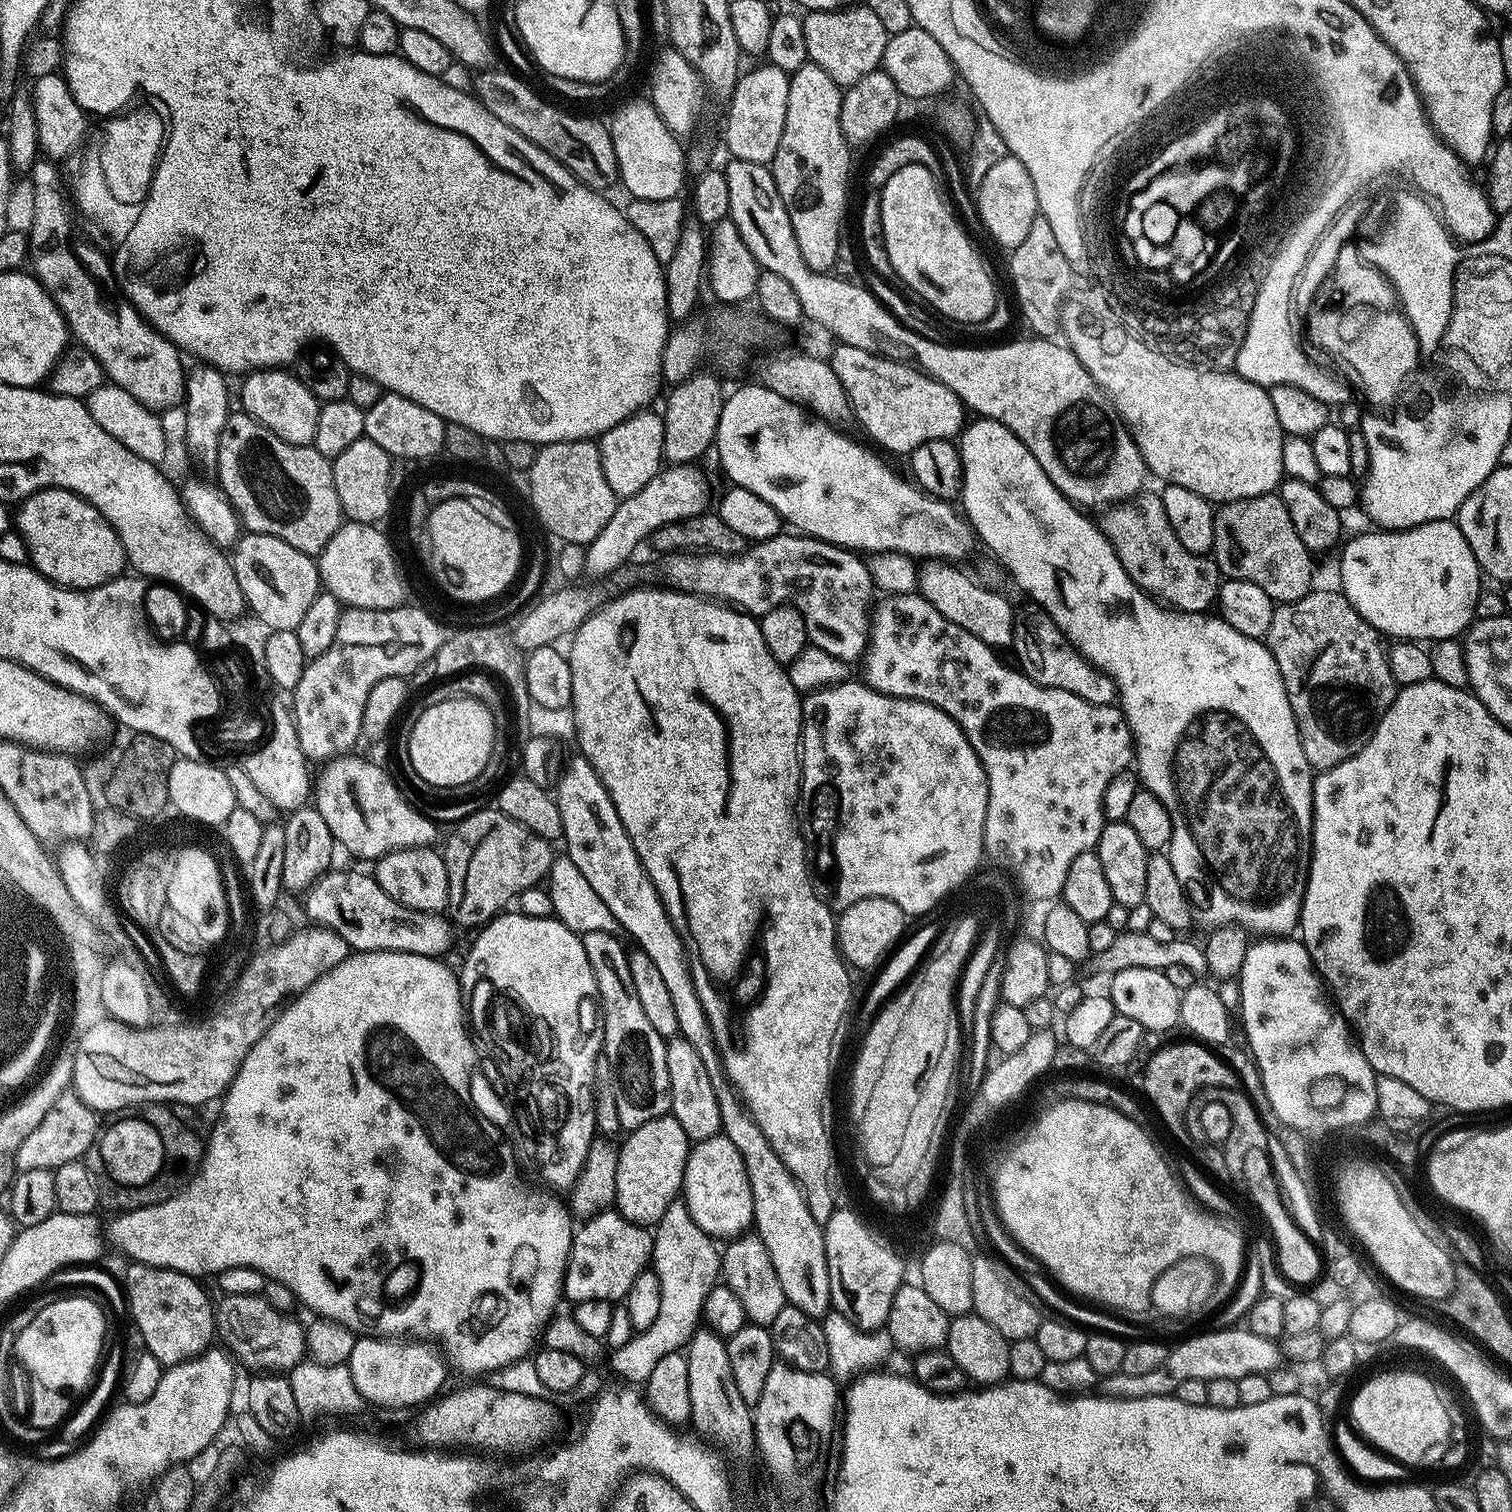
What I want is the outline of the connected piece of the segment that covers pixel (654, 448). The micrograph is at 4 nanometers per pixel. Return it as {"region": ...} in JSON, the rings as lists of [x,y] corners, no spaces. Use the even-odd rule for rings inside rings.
{"region":[[[636,410],[599,437],[602,474],[617,498],[638,494],[662,470],[666,454],[664,418],[659,411]],[[661,462],[661,464],[660,464]]]}

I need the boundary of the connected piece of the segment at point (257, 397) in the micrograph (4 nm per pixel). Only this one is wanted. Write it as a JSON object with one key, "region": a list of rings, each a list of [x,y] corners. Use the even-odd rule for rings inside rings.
{"region":[[[264,366],[249,371],[245,376],[248,377],[240,388],[239,404],[243,411],[288,444],[311,445],[315,441],[321,401],[316,399],[301,377],[299,380],[298,377],[291,376],[288,370],[280,366]]]}

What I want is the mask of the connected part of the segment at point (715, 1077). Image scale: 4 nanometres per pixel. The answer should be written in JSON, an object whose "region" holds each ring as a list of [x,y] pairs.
{"region":[[[579,754],[573,756],[573,760],[564,768],[560,785],[554,788],[564,827],[562,844],[568,847],[565,848],[566,855],[572,859],[574,866],[578,866],[578,870],[582,870],[582,878],[594,886],[594,894],[606,902],[621,929],[636,939],[635,947],[648,955],[654,966],[658,966],[658,974],[662,974],[662,982],[666,982],[670,998],[674,1001],[679,1035],[690,1042],[694,1050],[698,1050],[698,1058],[702,1058],[702,1066],[706,1066],[706,1074],[710,1077],[710,1086],[714,1086],[722,1135],[730,1138],[738,1154],[742,1154],[746,1178],[750,1178],[754,1232],[762,1238],[770,1254],[770,1262],[774,1262],[778,1282],[782,1282],[784,1299],[798,1306],[808,1316],[823,1317],[832,1303],[823,1227],[814,1222],[814,1214],[810,1214],[804,1191],[790,1170],[786,1170],[782,1158],[774,1154],[766,1134],[762,1134],[748,1105],[728,1078],[728,1071],[724,1069],[720,1050],[712,1036],[712,1027],[706,1018],[706,1010],[696,993],[689,961],[684,961],[685,941],[672,924],[660,895],[641,866],[641,860],[622,826],[622,818],[618,818],[618,810],[614,810],[610,794],[604,789],[603,782],[588,759]]]}

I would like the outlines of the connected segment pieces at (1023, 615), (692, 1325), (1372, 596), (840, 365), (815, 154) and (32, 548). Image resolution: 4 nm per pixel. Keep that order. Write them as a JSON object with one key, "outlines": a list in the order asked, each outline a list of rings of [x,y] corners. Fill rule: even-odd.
{"outlines":[[[[1028,602],[1021,612],[1019,609],[1015,613],[1011,647],[1016,648],[1016,656],[1020,659],[1019,671],[1030,677],[1038,686],[1066,690],[1091,704],[1111,705],[1117,699],[1115,680],[1083,656],[1065,638],[1064,632],[1058,630],[1054,618],[1050,618],[1050,614],[1046,614],[1046,610],[1035,602]]],[[[678,1198],[670,1202],[670,1206],[666,1206],[666,1214],[662,1214],[660,1223],[655,1225],[652,1242],[651,1263],[654,1265],[656,1277],[660,1279],[662,1290],[658,1318],[654,1318],[654,1322],[650,1322],[646,1330],[632,1335],[626,1346],[611,1353],[612,1368],[620,1378],[628,1382],[647,1382],[655,1364],[666,1354],[681,1351],[689,1338],[696,1333],[702,1320],[706,1298],[722,1276],[722,1256],[712,1244],[715,1244],[713,1237],[704,1233],[702,1226],[698,1226],[683,1199]]],[[[1455,519],[1435,520],[1407,530],[1372,531],[1376,532],[1364,532],[1354,537],[1340,556],[1342,591],[1354,610],[1358,610],[1377,632],[1385,637],[1396,636],[1392,638],[1400,642],[1435,642],[1459,637],[1473,623],[1482,591],[1482,569],[1459,523]]],[[[837,343],[835,347],[832,356],[830,355],[830,363],[834,374],[838,374],[838,382],[842,382],[850,398],[851,411],[860,419],[861,426],[881,444],[879,447],[885,453],[911,454],[918,446],[922,446],[922,442],[952,440],[965,427],[965,405],[960,403],[960,399],[945,384],[938,382],[933,376],[926,375],[911,363],[888,360],[875,352],[858,350],[858,346]]],[[[807,63],[801,65],[796,71],[791,73],[788,81],[788,97],[786,98],[786,124],[782,126],[782,140],[778,142],[778,150],[774,154],[771,162],[772,177],[778,186],[778,194],[782,198],[782,202],[786,206],[786,214],[790,214],[790,226],[794,226],[794,238],[798,242],[798,250],[802,250],[802,258],[806,262],[806,266],[810,266],[812,272],[827,273],[836,264],[836,255],[840,252],[840,223],[844,220],[844,211],[848,208],[848,167],[852,164],[852,156],[850,145],[844,131],[842,130],[842,122],[840,121],[840,111],[842,110],[842,88],[834,82],[834,78],[830,78],[830,74],[826,74],[826,70],[822,70],[817,64]]],[[[43,488],[23,501],[19,508],[20,513],[17,516],[15,513],[14,516],[15,527],[17,524],[24,535],[24,544],[32,555],[31,567],[41,572],[46,579],[66,588],[87,590],[108,584],[125,571],[126,557],[118,534],[90,501],[74,492],[68,492],[65,488]]]]}

